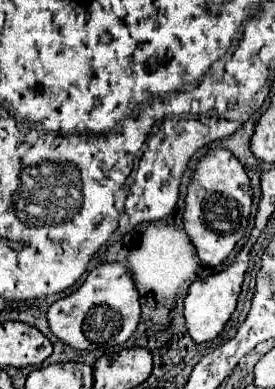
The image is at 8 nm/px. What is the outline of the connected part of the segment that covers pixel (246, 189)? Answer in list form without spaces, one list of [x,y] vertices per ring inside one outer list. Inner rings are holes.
[[[215,148],[197,160],[191,184],[187,186],[183,228],[203,264],[219,266],[231,254],[247,230],[251,200],[253,190],[249,176],[229,150]]]

